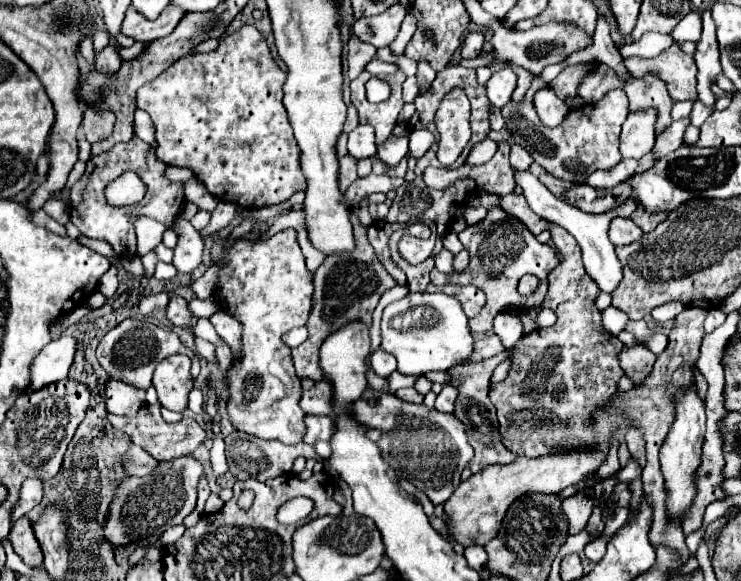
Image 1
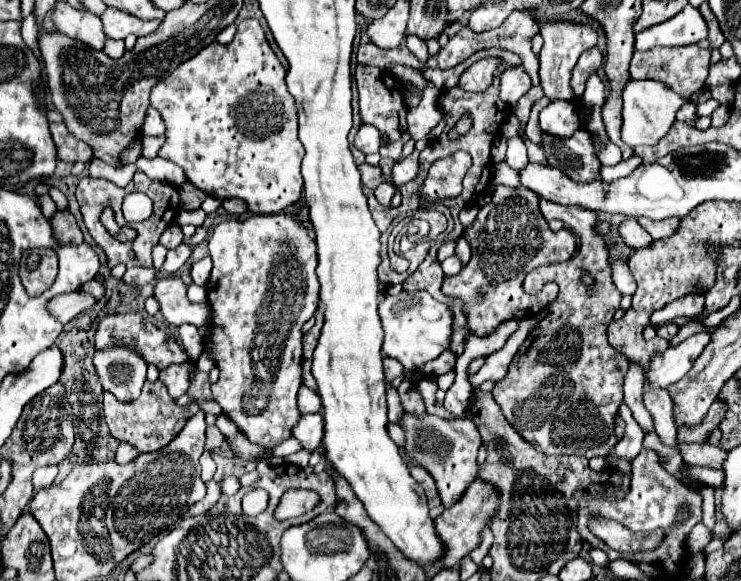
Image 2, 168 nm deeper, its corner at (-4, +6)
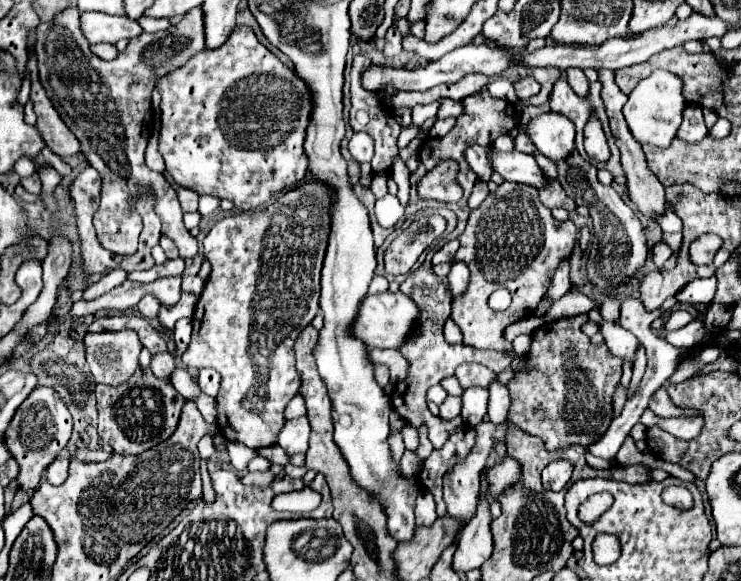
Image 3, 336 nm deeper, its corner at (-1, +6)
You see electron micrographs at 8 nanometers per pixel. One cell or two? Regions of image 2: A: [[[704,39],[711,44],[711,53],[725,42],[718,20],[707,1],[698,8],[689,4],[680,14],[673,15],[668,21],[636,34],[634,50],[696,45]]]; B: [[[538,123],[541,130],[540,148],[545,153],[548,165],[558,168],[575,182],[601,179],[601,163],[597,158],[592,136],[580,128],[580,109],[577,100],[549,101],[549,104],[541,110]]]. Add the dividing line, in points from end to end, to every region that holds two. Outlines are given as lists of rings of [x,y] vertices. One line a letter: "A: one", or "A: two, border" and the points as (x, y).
A: two, border (698, 7), (702, 18), (706, 22), (706, 38)
B: two, border (579, 126), (574, 132), (565, 137), (541, 131)

